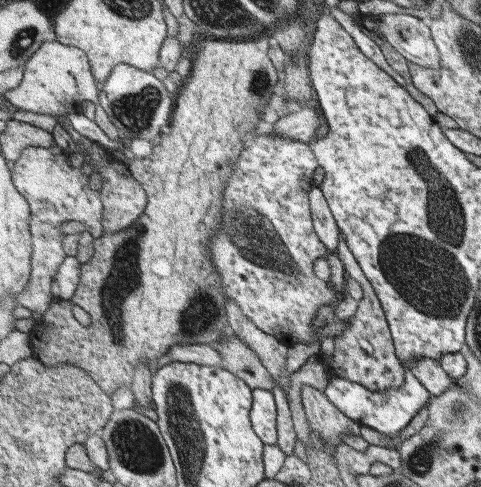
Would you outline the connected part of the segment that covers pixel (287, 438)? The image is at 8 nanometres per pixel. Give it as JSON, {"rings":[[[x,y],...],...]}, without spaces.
{"rings":[[[276,386],[271,392],[275,395],[278,406],[278,445],[285,452],[286,456],[295,454],[295,444],[298,437],[293,413],[285,389]]]}

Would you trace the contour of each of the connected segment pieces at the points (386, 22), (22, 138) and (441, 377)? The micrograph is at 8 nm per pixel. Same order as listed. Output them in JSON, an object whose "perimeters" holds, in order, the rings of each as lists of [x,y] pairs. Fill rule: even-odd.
{"perimeters":[[[[379,14],[375,16],[375,21],[369,25],[375,33],[385,38],[385,41],[395,49],[399,55],[408,62],[413,62],[417,66],[439,69],[439,52],[435,50],[435,43],[431,40],[429,24],[417,17],[406,14]]],[[[12,119],[7,122],[1,139],[6,157],[11,161],[19,160],[19,152],[27,146],[50,147],[55,143],[53,132]]],[[[432,358],[417,359],[408,362],[408,370],[419,382],[435,396],[445,393],[452,384],[452,378],[448,377],[440,363]]]]}

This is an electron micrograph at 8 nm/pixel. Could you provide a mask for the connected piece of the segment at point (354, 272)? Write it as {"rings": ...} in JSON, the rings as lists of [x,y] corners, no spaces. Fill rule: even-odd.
{"rings":[[[340,236],[340,245],[335,254],[344,262],[346,276],[353,278],[361,286],[363,297],[358,300],[358,305],[353,317],[345,320],[346,329],[342,334],[335,336],[336,352],[333,356],[322,356],[323,362],[330,370],[330,376],[341,377],[351,382],[360,384],[367,390],[387,390],[399,388],[404,384],[405,370],[397,358],[391,332],[388,329],[384,311],[376,297],[371,283],[364,277],[360,266],[356,263],[352,251],[345,244],[345,237]]]}

